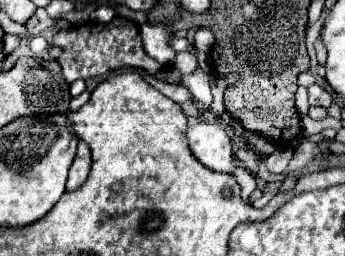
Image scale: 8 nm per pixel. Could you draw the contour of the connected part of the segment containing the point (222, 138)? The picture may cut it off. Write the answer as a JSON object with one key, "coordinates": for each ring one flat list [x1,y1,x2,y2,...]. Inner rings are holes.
{"coordinates":[[199,121,187,129,187,139,191,151,199,161,203,161,205,167,231,173,237,179,243,191,243,201,247,201,251,191,257,187,255,177,245,167,235,163,231,135,225,131,225,127,217,121]]}

